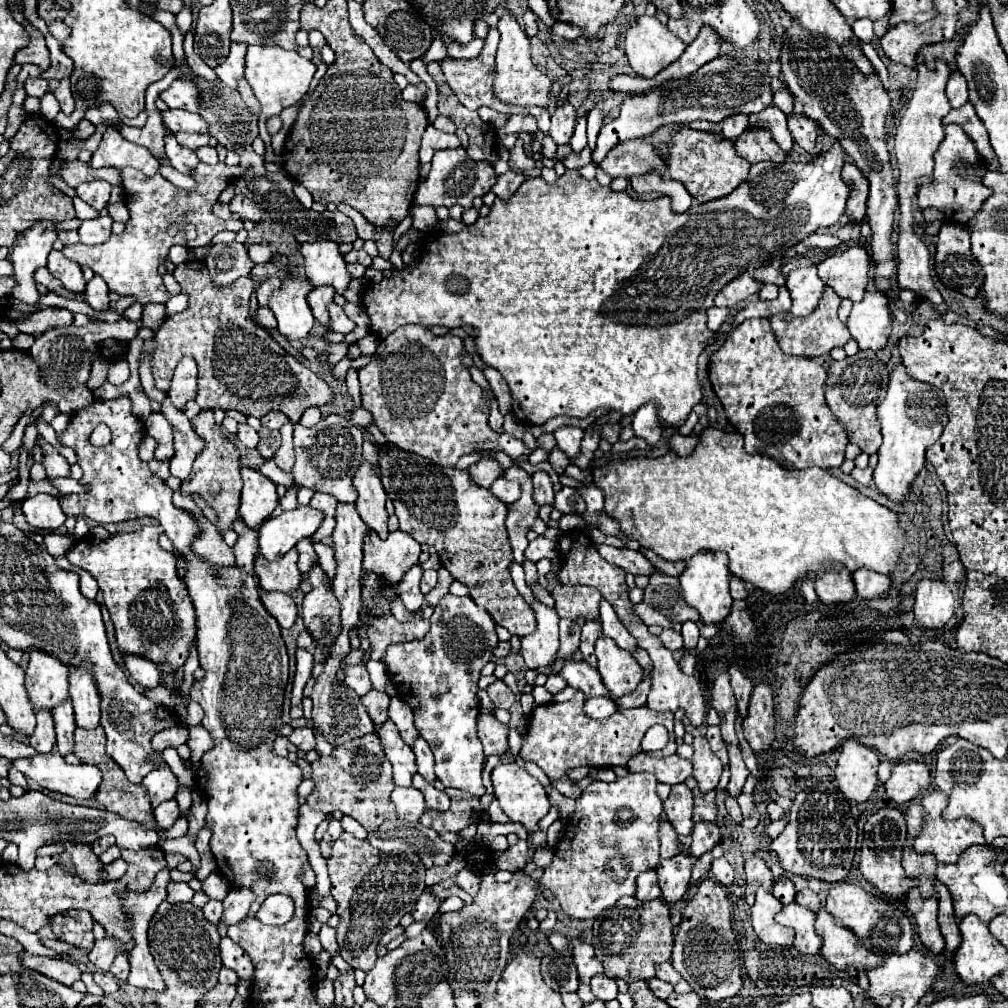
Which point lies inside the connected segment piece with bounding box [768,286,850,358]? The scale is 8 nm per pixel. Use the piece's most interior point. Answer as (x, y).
(815, 335)

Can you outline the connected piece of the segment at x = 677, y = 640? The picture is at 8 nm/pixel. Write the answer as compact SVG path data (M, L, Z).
M664 630L664 632L660 634L660 640L664 642L664 646L666 646L668 650L680 650L680 648L684 648L684 644L682 644L682 634L676 632L676 630Z

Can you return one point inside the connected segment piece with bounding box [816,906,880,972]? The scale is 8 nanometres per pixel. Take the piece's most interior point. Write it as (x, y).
(843, 952)

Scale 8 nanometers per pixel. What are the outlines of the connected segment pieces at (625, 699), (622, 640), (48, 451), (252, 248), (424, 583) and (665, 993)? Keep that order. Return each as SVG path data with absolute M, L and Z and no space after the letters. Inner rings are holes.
M642 680L640 686L638 686L638 690L634 690L634 694L628 694L628 696L622 696L622 698L616 698L616 706L618 706L618 710L644 706L644 704L646 704L648 690L650 690L650 680Z
M602 600L600 604L600 610L602 610L602 626L604 626L604 636L612 638L620 648L624 650L636 650L636 642L634 638L628 634L628 630L624 628L624 624L618 620L614 608L606 600Z
M42 440L42 464L46 468L48 478L68 478L70 476L70 464L46 440Z
M250 244L248 246L248 256L250 256L252 262L262 264L262 262L270 262L272 252L270 252L270 248L266 244Z
M426 570L424 574L422 574L422 580L420 580L420 590L422 590L422 594L428 594L434 586L436 586L436 570Z
M652 978L652 982L648 984L648 988L650 988L650 990L656 994L656 998L660 998L660 1000L666 1000L666 998L670 996L670 992L674 990L672 984L662 982L662 980L658 980L658 978Z

